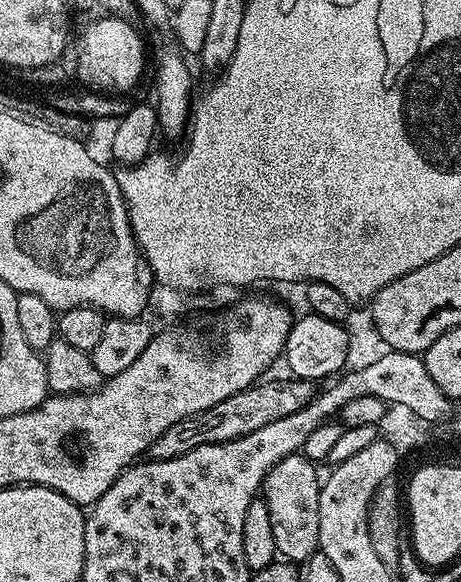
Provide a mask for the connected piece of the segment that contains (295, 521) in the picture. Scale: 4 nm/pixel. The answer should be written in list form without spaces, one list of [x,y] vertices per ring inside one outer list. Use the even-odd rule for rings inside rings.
[[[304,453],[289,454],[265,478],[263,500],[267,504],[267,512],[271,512],[271,532],[275,532],[275,548],[284,561],[294,564],[304,562],[318,553],[319,550],[319,492],[322,479],[317,478],[318,467]]]

